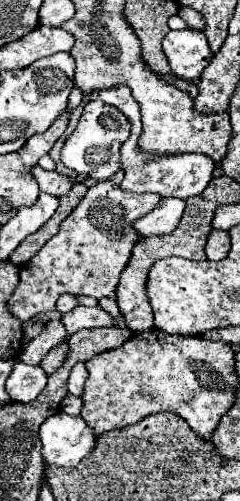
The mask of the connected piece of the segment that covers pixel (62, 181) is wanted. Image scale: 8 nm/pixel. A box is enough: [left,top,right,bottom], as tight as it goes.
[33,167,73,197]

